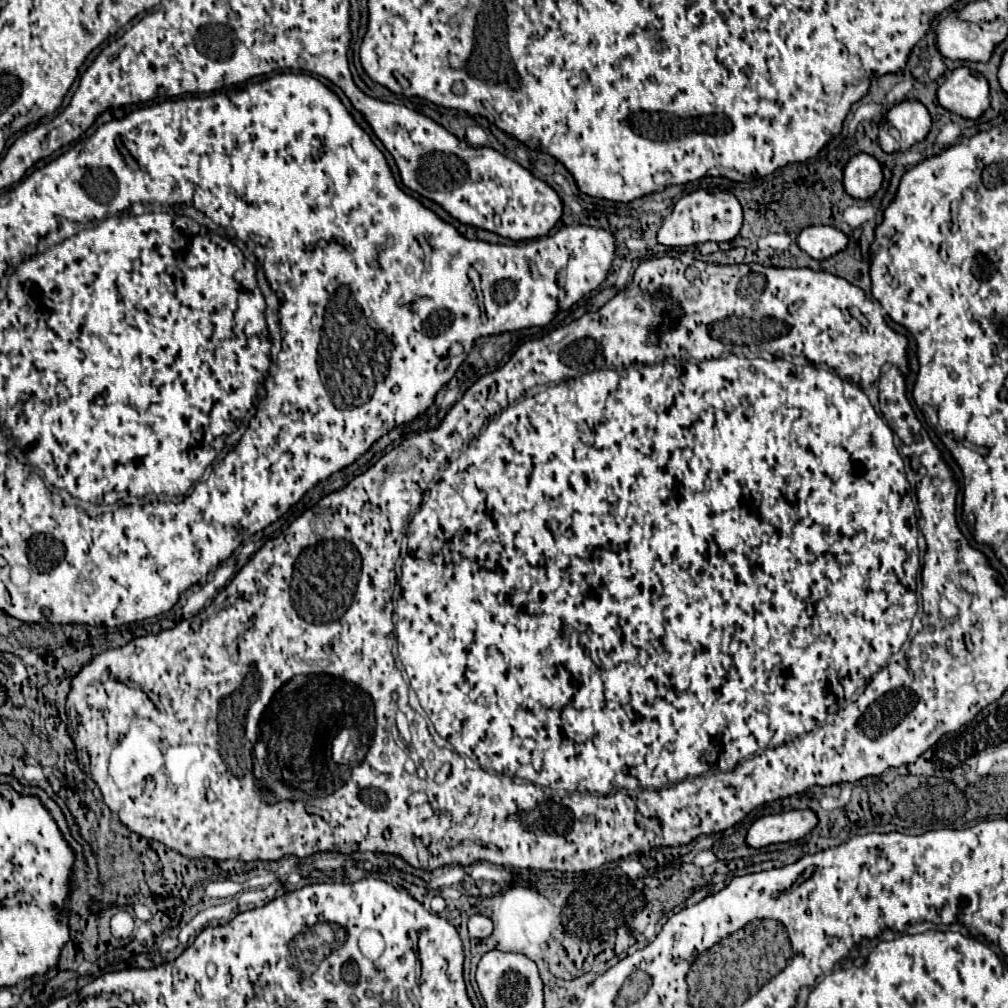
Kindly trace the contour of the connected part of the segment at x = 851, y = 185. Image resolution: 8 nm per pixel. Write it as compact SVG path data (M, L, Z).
M869 154L853 156L845 166L845 192L851 198L867 200L873 198L883 186L883 170L881 164Z

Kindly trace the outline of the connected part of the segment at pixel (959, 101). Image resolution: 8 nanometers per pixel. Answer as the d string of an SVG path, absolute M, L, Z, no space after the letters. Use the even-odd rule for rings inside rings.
M961 66L939 86L937 100L945 110L977 120L989 108L989 84L979 72Z

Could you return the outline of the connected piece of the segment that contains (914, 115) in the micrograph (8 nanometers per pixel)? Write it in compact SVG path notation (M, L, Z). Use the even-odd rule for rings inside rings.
M905 100L895 104L887 112L887 120L901 132L901 140L893 140L885 130L879 130L879 144L883 152L901 152L911 148L913 144L925 140L931 130L931 116L921 102Z

